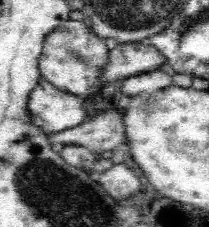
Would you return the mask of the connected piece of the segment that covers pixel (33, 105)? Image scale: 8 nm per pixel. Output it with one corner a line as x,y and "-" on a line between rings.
39,77
32,90
28,92
28,96
25,97
24,123
28,123
30,127
38,127
46,136
59,135
68,129
82,124
89,117
82,102
74,95
57,91
52,84

